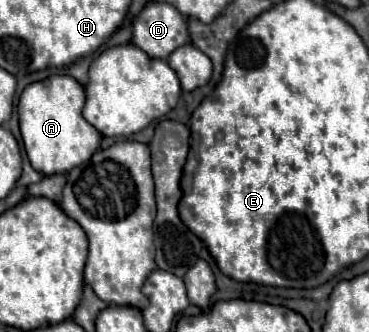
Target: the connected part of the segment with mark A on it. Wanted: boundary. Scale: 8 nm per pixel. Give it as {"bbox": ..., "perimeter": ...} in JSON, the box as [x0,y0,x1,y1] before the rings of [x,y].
{"bbox":[17,76,101,174],"perimeter":[[[49,76],[23,90],[17,104],[19,128],[27,158],[39,174],[67,174],[71,168],[87,162],[97,152],[101,134],[87,124],[87,120],[83,120],[83,104],[85,90],[71,76]]]}

